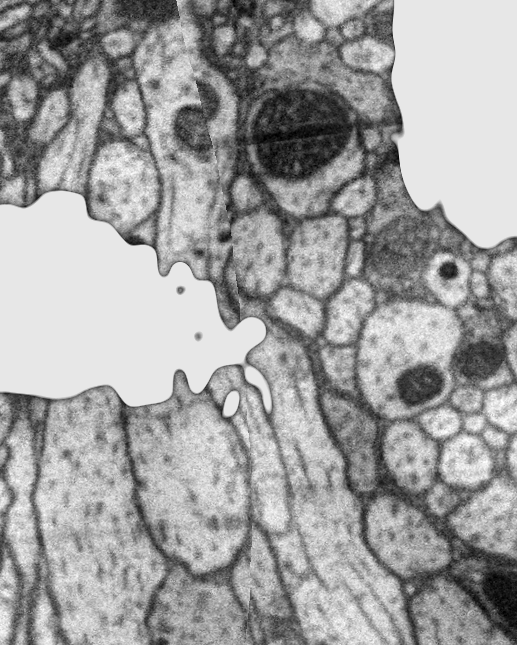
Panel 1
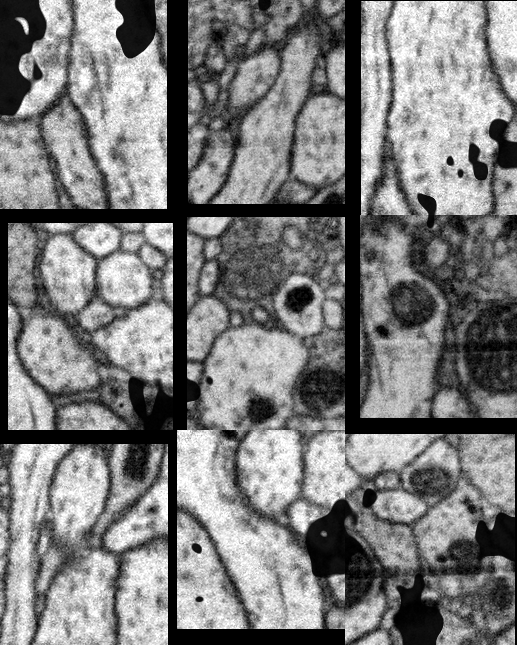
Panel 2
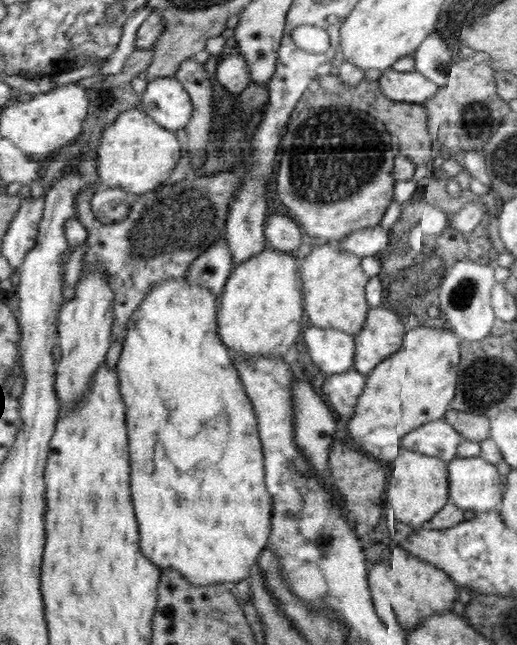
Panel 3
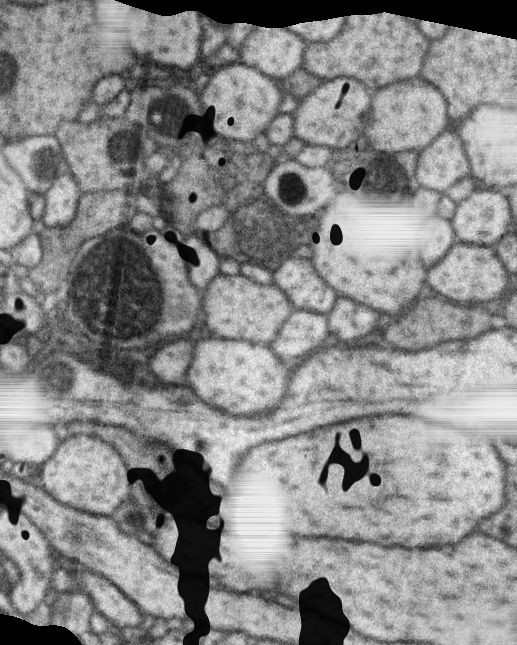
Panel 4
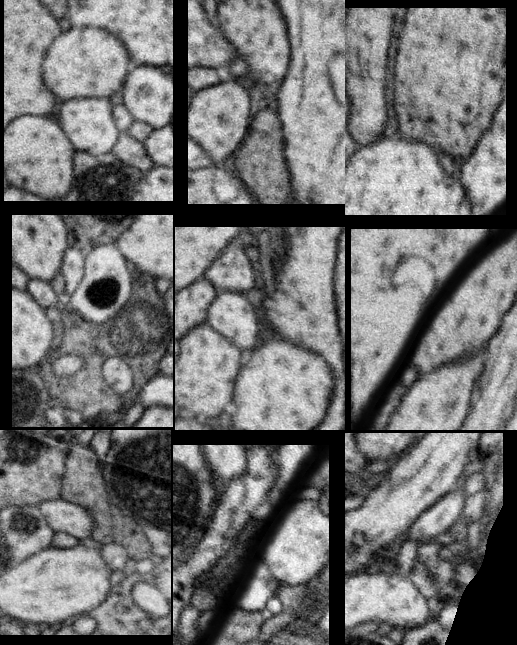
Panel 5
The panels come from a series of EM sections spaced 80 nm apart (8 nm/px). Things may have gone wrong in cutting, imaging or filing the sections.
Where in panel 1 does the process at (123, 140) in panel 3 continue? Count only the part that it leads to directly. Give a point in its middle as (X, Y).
(124, 188)

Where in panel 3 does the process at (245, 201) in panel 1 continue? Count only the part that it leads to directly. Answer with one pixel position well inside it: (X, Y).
(282, 232)

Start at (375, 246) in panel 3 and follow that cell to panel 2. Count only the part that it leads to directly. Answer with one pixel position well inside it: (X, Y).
(212, 222)

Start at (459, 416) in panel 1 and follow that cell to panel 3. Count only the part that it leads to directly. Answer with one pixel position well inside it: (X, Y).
(439, 440)

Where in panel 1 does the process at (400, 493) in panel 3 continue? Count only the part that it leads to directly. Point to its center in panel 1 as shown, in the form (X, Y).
(411, 456)

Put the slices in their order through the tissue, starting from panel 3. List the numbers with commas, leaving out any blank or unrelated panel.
3, 5, 4, 2, 1

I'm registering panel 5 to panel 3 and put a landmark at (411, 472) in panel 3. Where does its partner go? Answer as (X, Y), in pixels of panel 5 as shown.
(220, 129)

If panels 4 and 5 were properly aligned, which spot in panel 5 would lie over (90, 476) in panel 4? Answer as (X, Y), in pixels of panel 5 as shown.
(289, 533)

